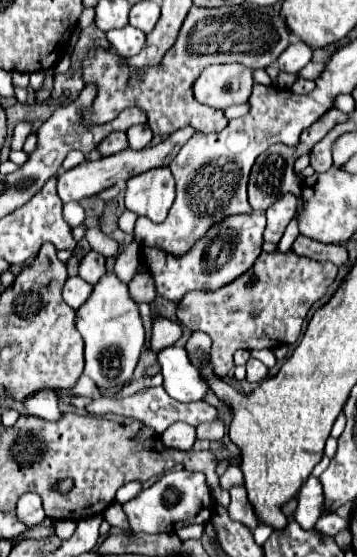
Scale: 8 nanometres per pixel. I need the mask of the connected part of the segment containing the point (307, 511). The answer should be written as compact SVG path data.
M309 477L305 481L305 485L301 487L299 495L297 495L297 511L293 515L293 519L303 527L303 529L313 529L317 519L323 517L323 501L325 501L325 495L323 495L323 487L319 483L319 479L315 477Z

